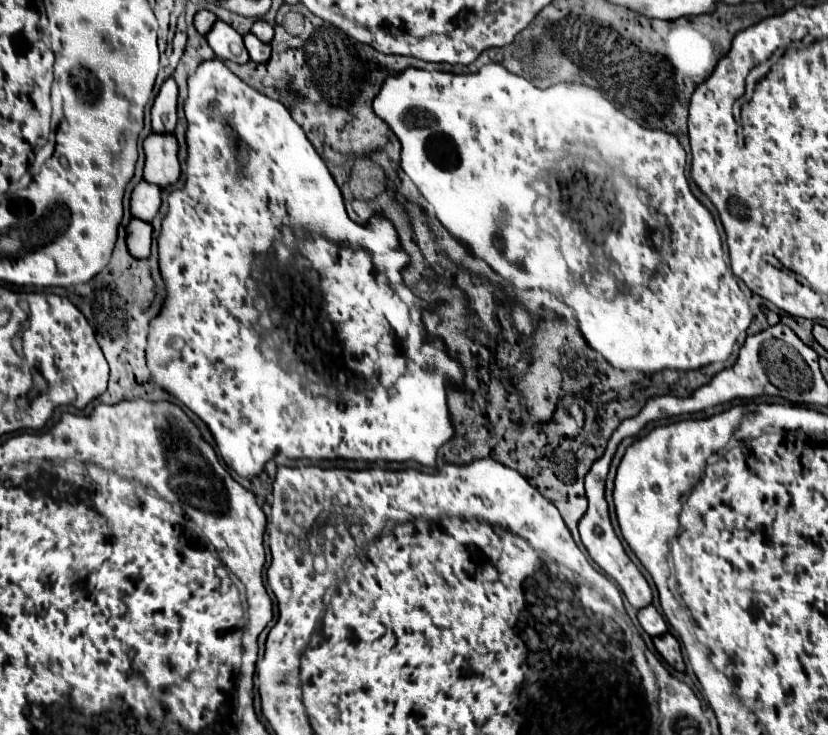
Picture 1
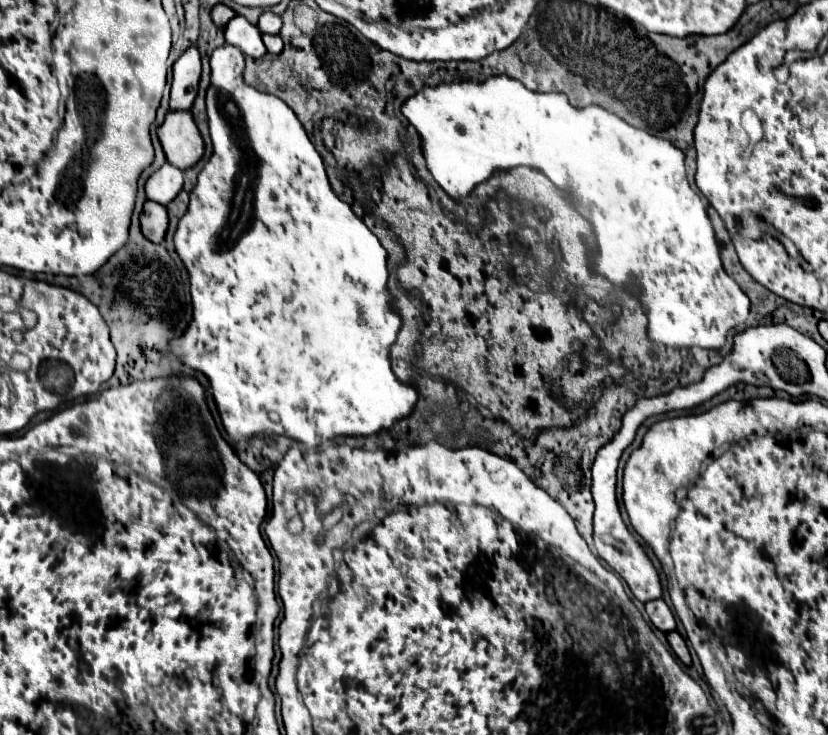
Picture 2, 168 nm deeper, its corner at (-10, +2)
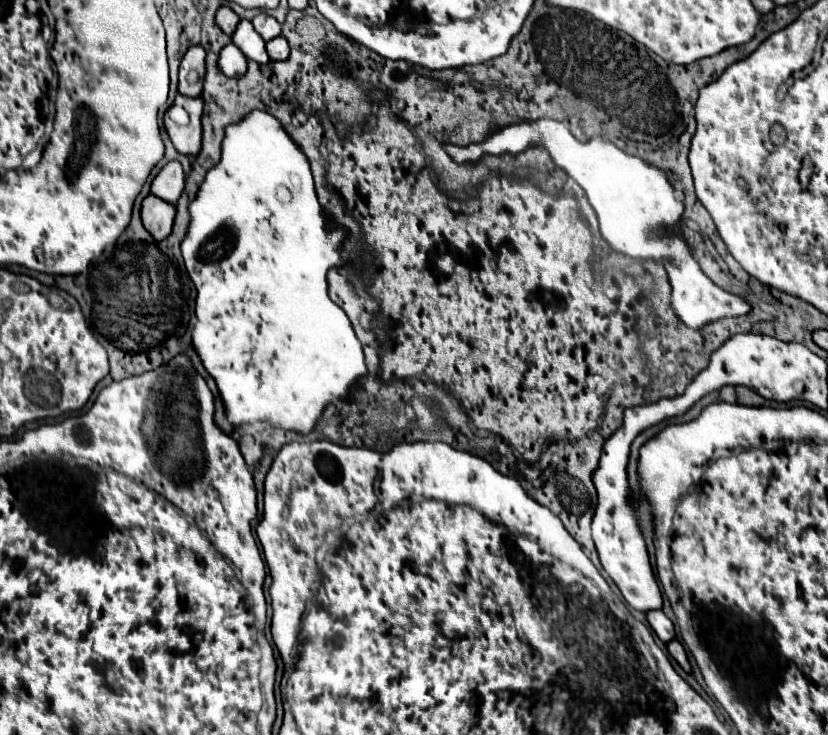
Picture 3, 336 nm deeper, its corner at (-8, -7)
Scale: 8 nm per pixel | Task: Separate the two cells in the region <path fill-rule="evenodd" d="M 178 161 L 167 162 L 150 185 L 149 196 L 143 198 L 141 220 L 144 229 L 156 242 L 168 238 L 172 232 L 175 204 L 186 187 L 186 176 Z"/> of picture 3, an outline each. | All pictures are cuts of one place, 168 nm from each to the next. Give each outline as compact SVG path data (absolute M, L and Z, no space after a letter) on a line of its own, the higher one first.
M178 161L167 162L150 185L150 193L175 205L186 187L186 176Z
M149 194L143 198L141 205L141 220L144 229L152 236L156 242L161 242L168 238L172 232L176 207L173 204L168 204L164 200L160 200L153 194Z

